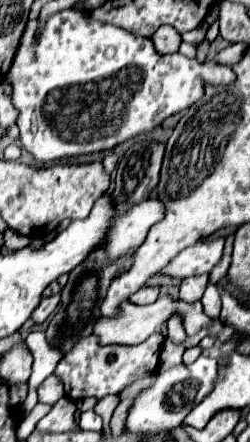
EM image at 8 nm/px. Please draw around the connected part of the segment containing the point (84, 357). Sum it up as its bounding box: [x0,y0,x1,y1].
[56,331,164,401]

